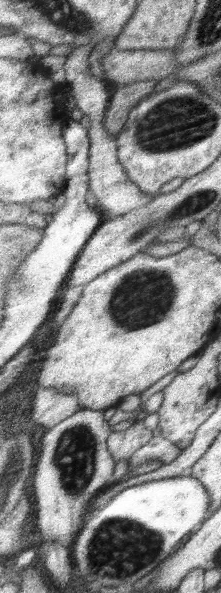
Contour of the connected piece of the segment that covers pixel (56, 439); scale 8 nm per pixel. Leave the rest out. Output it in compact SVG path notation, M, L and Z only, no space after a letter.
M83 408L59 426L51 428L39 442L39 456L35 460L35 474L33 474L33 488L35 488L35 506L37 506L37 522L35 528L43 536L43 546L45 546L45 536L53 536L59 540L63 546L73 548L81 530L83 530L83 516L89 510L89 504L105 492L109 480L115 476L115 472L121 468L121 464L111 456L109 452L109 438L111 438L111 422L105 420L105 410L91 410Z

